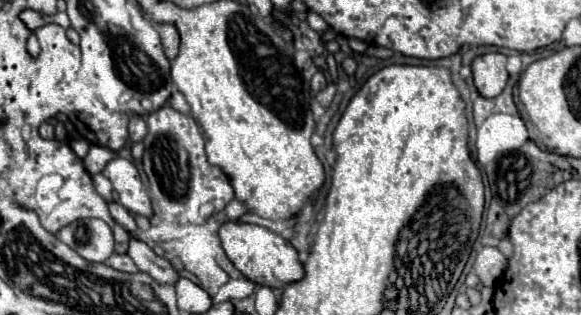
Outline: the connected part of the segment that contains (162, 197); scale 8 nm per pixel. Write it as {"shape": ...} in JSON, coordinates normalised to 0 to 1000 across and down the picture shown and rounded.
{"shape":[[[281,337],[277,349],[253,362],[253,406],[256,419],[246,444],[246,540],[256,565],[260,616],[277,660],[277,692],[349,711],[353,692],[343,679],[349,648],[363,648],[370,673],[380,673],[401,635],[404,616],[384,540],[356,514],[349,425],[329,368]]]}

